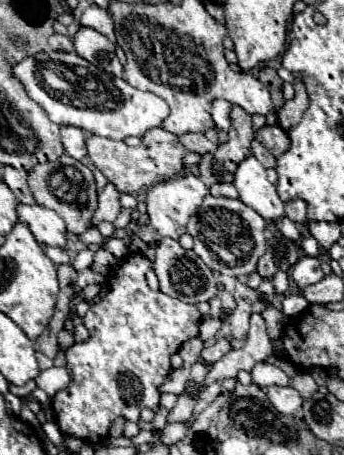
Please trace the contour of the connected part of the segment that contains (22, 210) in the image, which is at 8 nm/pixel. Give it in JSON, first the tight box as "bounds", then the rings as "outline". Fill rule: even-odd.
{"bounds":[18,205,66,247],"outline":[[[18,205],[18,219],[24,221],[38,243],[48,247],[66,247],[66,225],[64,221],[52,211],[40,205]]]}

